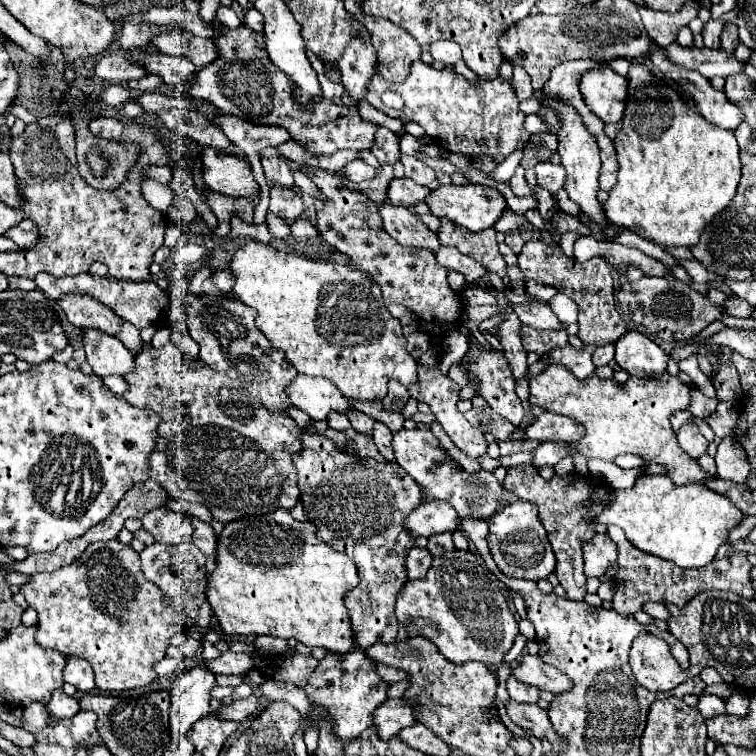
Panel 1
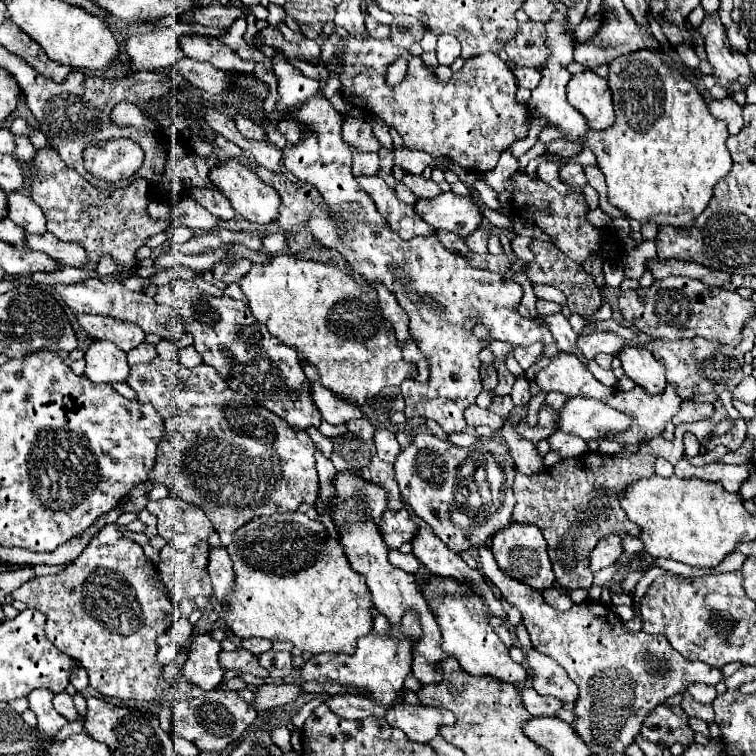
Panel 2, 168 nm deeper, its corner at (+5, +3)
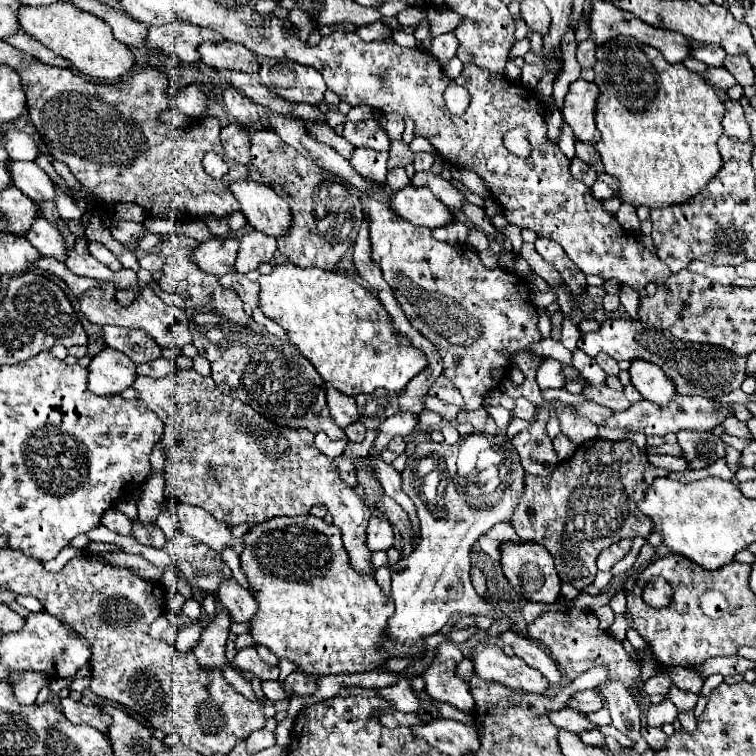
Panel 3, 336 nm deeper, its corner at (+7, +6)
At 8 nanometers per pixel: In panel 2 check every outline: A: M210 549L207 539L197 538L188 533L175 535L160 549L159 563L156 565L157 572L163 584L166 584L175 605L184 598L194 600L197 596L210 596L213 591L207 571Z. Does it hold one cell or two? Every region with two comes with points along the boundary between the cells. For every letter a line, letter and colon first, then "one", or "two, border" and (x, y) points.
A: one

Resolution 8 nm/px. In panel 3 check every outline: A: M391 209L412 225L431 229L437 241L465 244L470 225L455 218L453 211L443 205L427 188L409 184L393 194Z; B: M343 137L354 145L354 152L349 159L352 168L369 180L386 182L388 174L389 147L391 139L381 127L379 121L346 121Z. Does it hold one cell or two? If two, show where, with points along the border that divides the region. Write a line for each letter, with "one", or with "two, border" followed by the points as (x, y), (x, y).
A: two, border (455, 218), (450, 224), (431, 230)
B: two, border (355, 148), (366, 147), (386, 152)

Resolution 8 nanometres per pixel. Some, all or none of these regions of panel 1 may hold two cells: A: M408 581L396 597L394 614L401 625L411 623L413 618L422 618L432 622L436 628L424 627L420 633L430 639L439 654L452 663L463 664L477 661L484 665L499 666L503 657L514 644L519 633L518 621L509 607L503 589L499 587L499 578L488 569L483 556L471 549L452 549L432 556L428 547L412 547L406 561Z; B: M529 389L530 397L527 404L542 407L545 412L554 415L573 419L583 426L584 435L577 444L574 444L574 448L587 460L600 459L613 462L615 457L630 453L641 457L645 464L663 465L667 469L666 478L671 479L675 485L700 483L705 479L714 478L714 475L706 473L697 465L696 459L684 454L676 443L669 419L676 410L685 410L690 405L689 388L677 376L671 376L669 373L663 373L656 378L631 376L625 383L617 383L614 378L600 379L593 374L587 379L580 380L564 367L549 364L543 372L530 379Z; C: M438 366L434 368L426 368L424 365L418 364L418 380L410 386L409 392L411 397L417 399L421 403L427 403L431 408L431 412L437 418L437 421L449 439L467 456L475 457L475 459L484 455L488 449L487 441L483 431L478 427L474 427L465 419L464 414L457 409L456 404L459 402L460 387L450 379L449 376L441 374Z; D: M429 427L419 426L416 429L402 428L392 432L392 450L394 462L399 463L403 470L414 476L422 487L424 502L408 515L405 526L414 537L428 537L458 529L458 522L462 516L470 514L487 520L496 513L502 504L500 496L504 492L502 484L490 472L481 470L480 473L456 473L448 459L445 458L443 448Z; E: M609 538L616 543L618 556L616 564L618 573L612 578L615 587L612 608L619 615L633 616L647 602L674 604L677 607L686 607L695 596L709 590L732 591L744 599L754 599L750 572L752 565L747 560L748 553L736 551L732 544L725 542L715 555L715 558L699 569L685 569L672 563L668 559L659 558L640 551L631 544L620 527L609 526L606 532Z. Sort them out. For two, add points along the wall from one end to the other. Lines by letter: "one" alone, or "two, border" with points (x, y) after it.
A: two, border (432, 556), (430, 565), (421, 578), (408, 579)
B: one
C: one
D: two, border (424, 502), (430, 499), (445, 499), (457, 511), (459, 520)
E: one

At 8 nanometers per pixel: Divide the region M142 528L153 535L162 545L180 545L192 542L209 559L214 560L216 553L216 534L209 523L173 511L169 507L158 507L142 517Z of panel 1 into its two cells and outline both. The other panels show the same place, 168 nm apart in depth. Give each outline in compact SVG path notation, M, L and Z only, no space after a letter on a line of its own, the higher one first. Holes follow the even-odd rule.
M167 506L148 511L142 517L142 528L162 545L190 543L194 531L185 512L173 511Z
M188 515L188 522L193 526L192 543L209 559L214 560L216 553L216 534L209 523Z

